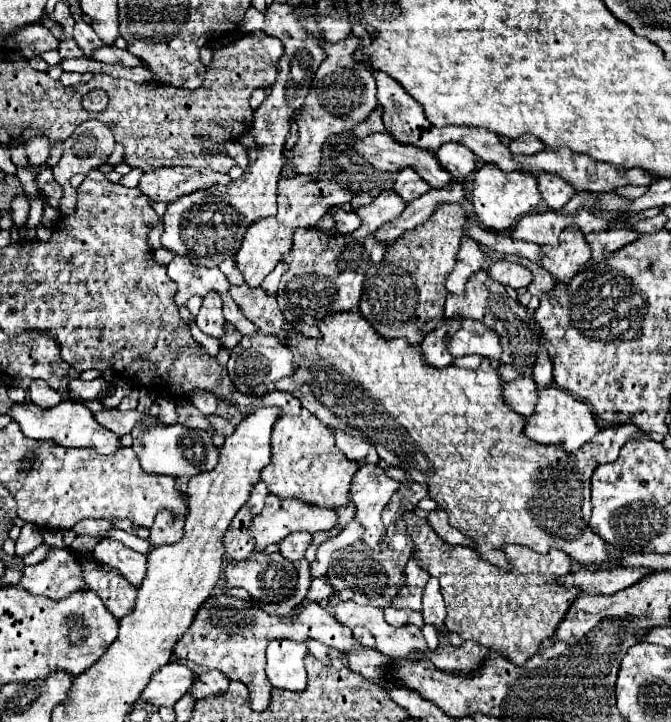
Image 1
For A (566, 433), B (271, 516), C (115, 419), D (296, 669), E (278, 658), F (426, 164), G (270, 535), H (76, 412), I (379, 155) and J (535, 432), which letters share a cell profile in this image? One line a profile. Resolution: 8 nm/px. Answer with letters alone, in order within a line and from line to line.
A J
B G
C
D E
F I
H

